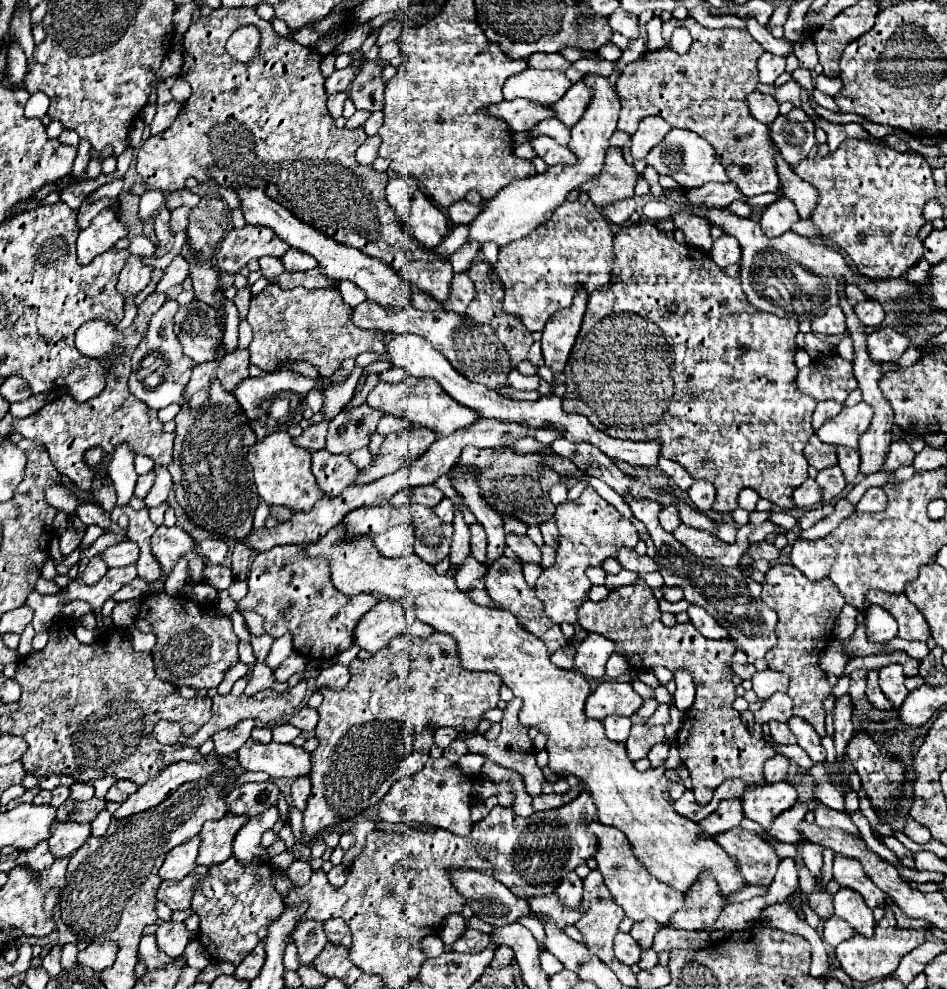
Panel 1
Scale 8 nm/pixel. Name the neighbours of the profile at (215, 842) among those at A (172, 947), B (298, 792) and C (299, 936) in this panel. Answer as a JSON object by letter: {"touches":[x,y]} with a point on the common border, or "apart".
{"A":"apart","B":"apart","C":"apart"}

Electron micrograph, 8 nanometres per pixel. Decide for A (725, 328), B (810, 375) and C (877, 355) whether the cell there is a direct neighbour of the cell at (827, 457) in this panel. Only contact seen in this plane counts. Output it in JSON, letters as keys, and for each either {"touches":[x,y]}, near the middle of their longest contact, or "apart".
{"A":{"touches":[803,449]},"B":"apart","C":"apart"}

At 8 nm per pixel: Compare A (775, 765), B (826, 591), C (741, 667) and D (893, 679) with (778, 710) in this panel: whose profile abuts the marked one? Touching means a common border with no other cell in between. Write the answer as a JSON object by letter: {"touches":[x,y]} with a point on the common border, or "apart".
{"A":"apart","B":{"touches":[792,702]},"C":"apart","D":"apart"}

